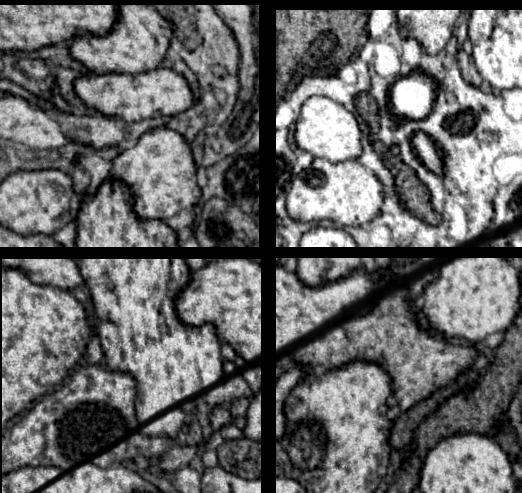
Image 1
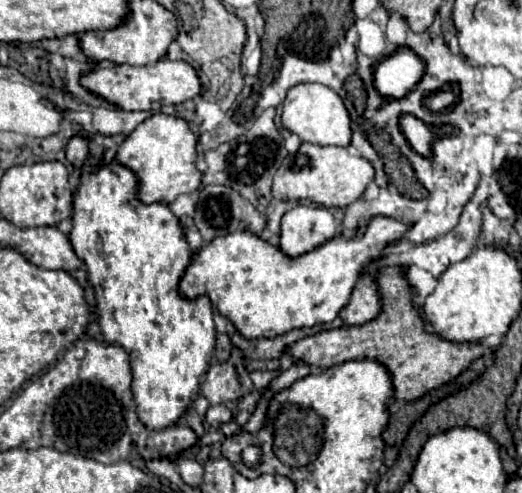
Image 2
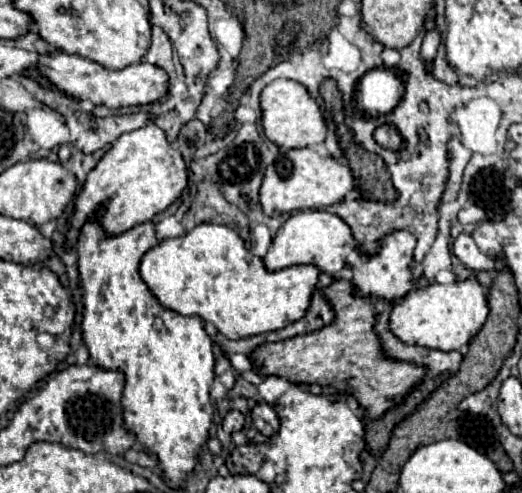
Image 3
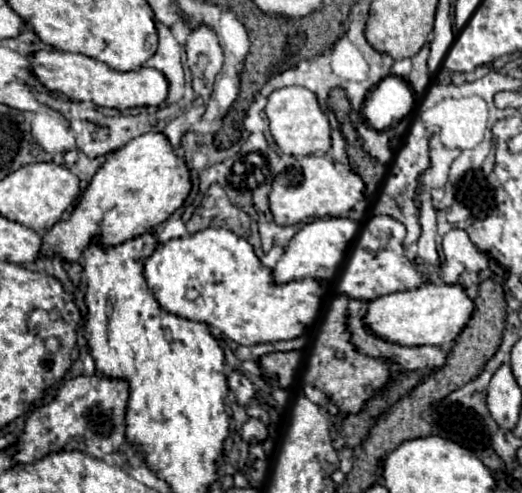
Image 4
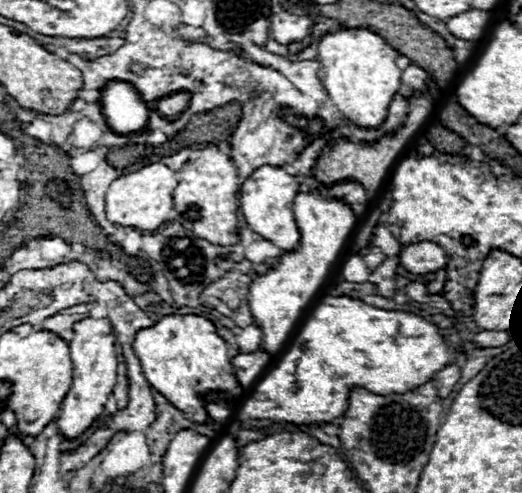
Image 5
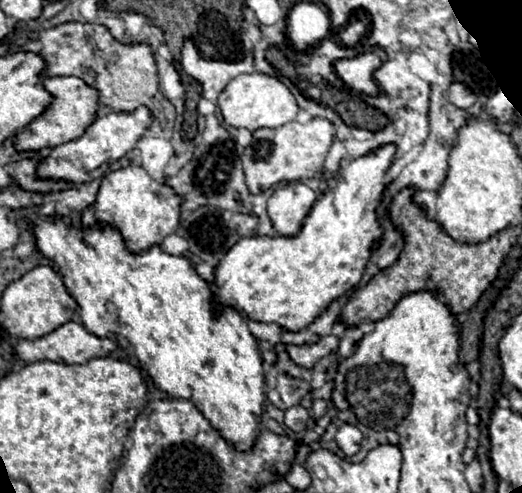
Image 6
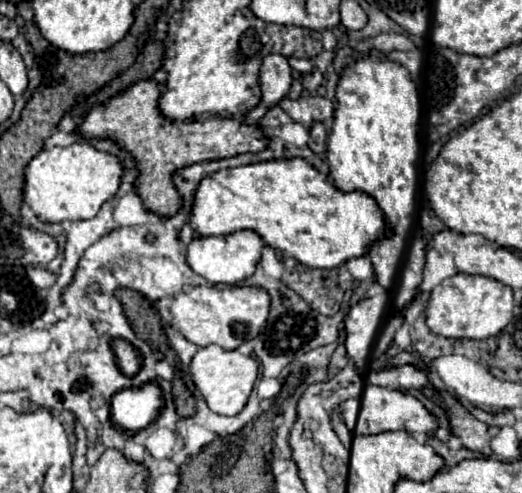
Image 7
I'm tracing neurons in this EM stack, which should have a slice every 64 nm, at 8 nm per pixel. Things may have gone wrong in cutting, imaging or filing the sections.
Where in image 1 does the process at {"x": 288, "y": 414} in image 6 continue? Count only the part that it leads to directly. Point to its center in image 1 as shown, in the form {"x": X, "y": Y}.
{"x": 220, "y": 417}

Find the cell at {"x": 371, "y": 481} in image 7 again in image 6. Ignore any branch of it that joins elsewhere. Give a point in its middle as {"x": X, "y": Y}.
{"x": 77, "y": 105}

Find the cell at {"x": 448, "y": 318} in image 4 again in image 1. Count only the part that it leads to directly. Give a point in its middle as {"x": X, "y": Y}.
{"x": 475, "y": 295}

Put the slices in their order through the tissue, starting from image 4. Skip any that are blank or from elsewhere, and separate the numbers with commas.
4, 3, 5, 7, 1, 2, 6

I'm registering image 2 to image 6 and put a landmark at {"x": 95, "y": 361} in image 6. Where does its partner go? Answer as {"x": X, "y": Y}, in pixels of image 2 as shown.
{"x": 61, "y": 273}

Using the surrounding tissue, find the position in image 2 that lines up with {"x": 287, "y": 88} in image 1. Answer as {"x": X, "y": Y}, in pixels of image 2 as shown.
{"x": 269, "y": 72}

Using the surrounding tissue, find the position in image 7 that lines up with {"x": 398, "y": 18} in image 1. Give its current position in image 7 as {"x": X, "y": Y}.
{"x": 142, "y": 489}

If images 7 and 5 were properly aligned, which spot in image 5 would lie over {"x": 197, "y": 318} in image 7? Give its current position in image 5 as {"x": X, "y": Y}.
{"x": 205, "y": 169}

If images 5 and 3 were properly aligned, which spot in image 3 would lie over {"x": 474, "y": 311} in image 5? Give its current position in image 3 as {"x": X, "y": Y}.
{"x": 221, "y": 472}

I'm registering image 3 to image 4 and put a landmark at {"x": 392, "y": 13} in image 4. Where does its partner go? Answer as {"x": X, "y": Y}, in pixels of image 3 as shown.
{"x": 379, "y": 7}

